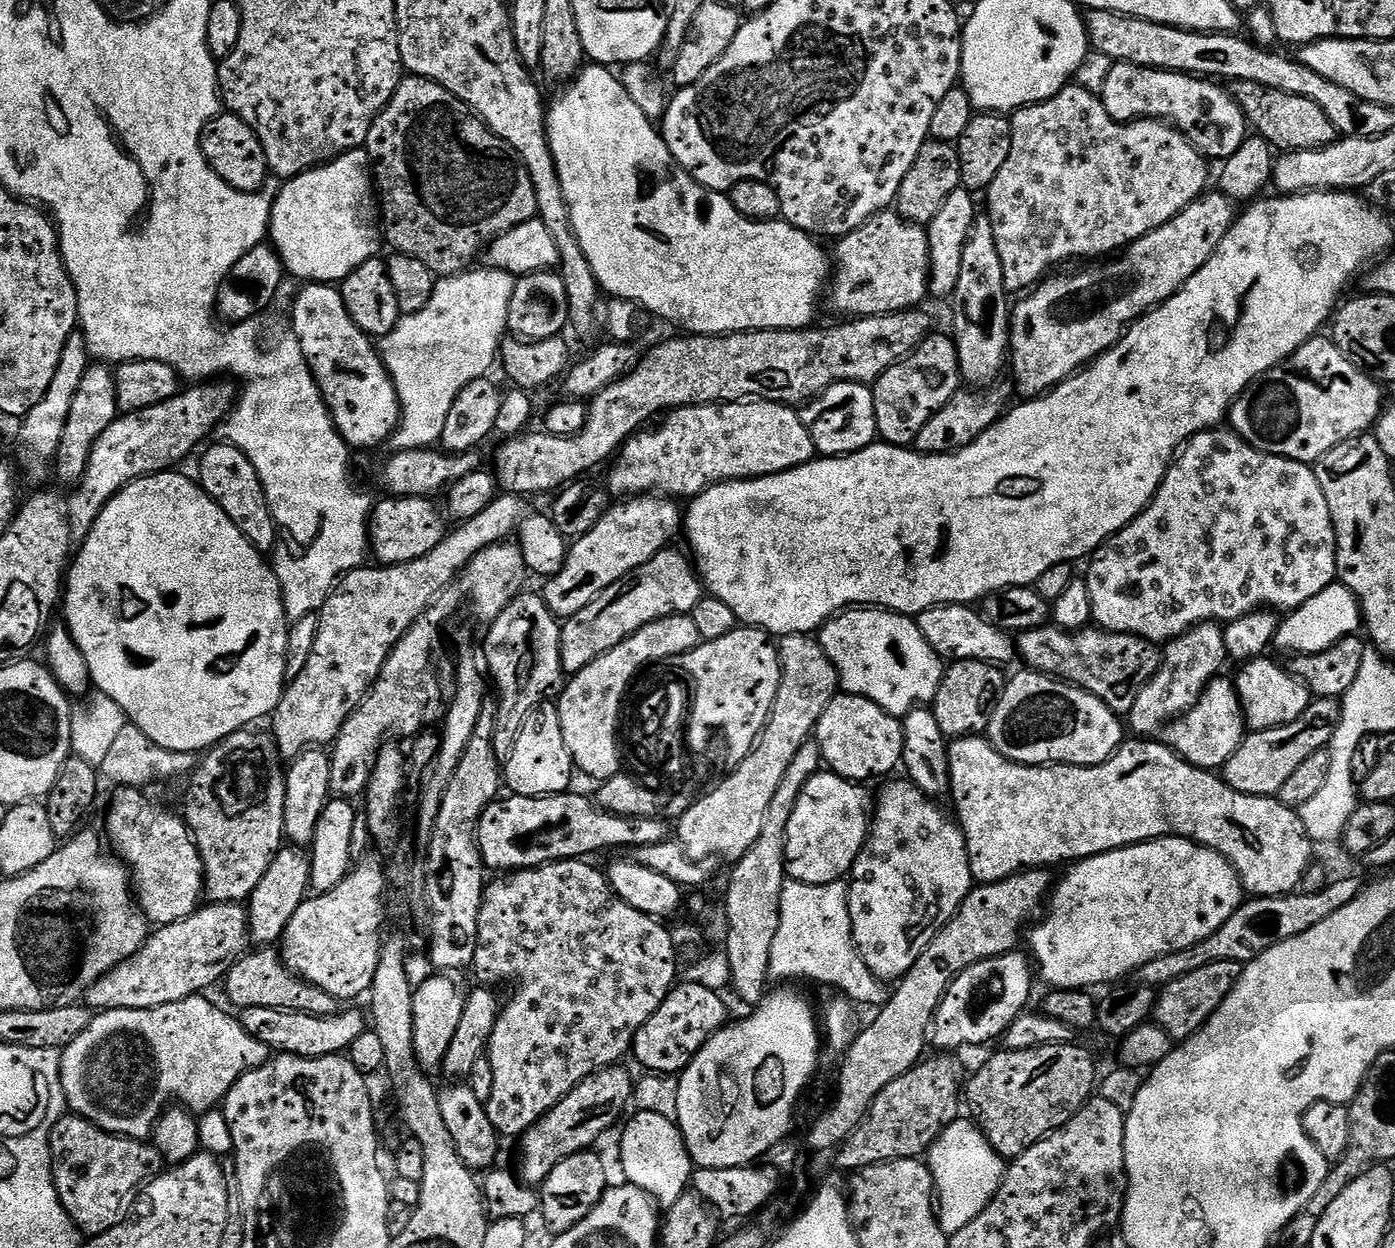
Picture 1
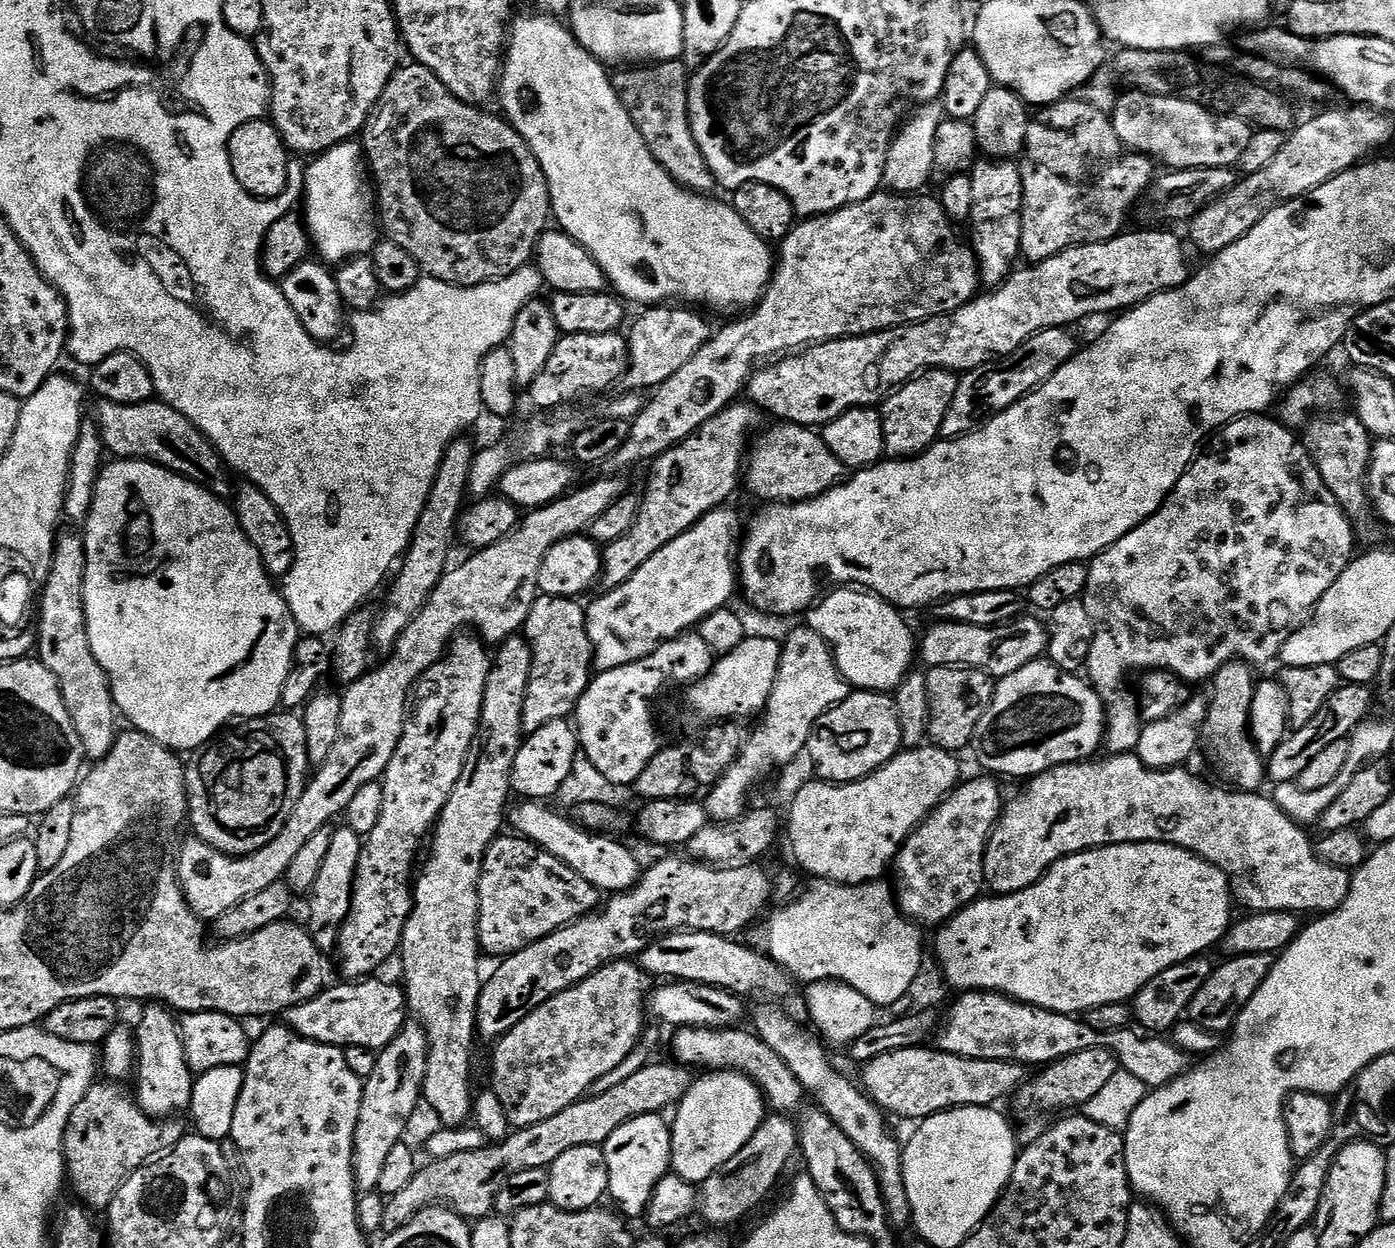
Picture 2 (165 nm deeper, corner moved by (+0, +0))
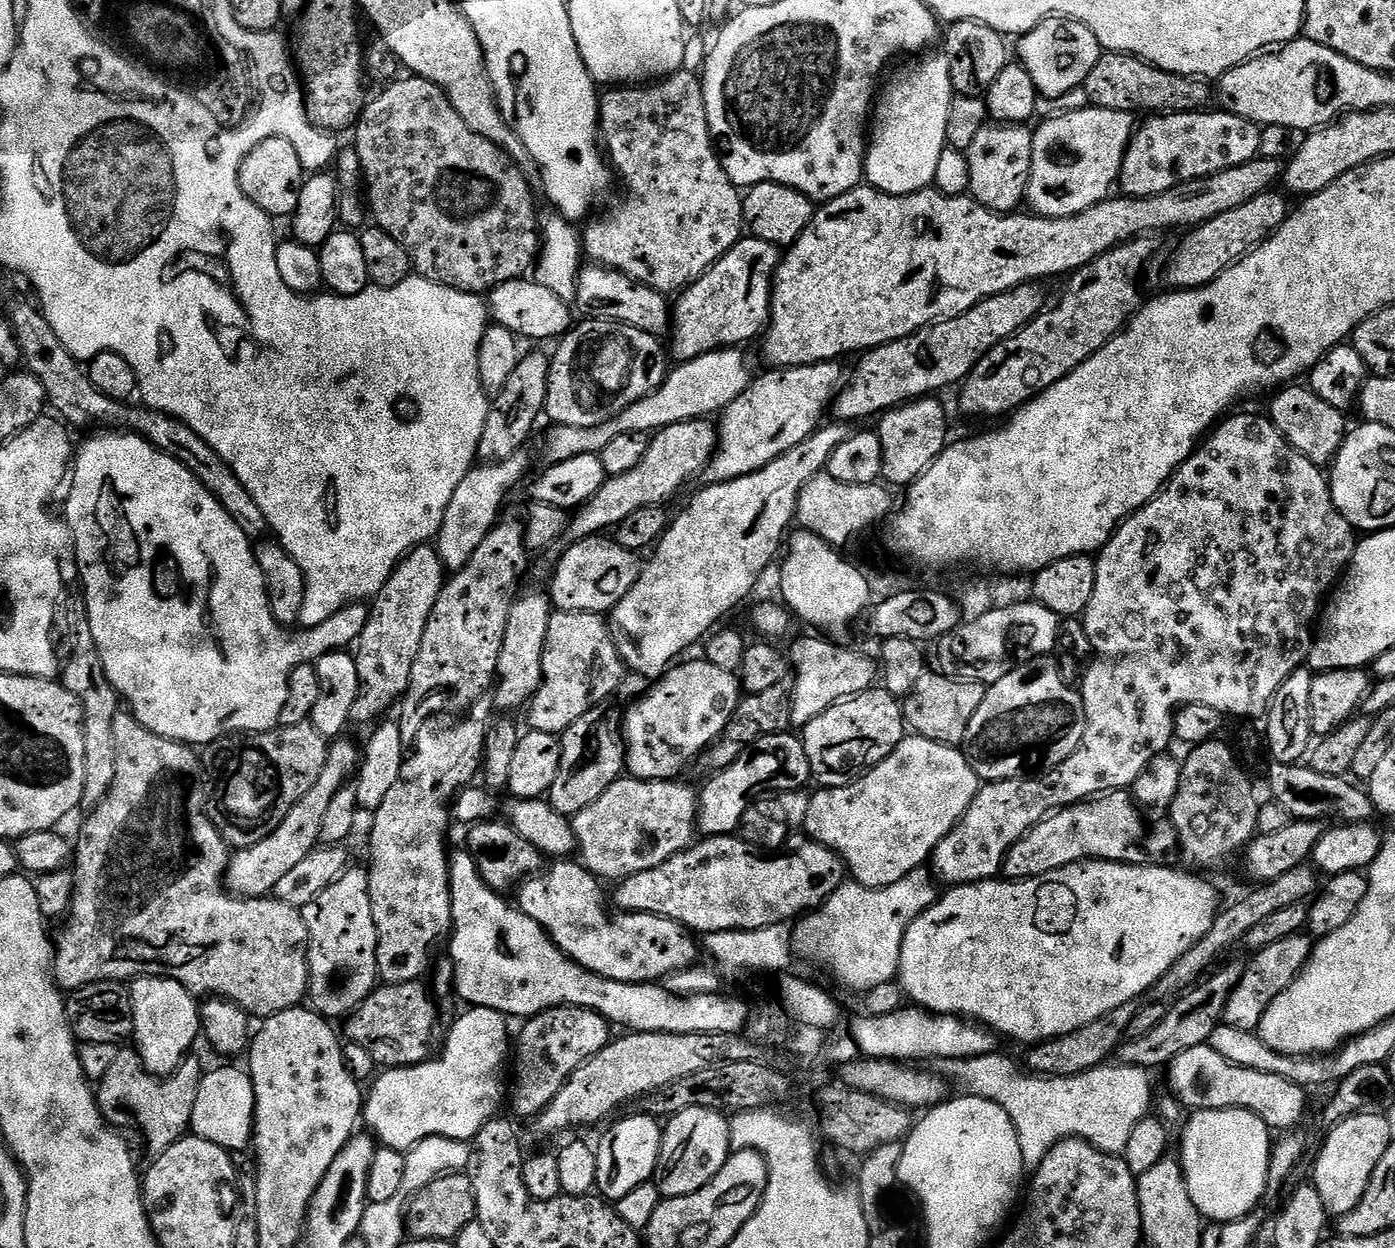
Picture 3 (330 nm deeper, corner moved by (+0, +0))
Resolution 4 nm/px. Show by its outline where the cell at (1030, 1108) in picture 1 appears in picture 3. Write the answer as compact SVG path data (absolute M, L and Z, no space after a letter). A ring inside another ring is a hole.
M1243 959L1232 960L1225 968L1217 967L1207 978L1201 979L1179 998L1173 999L1172 1008L1170 1004L1162 1022L1158 1022L1158 1026L1154 1026L1154 1030L1150 1030L1150 1034L1146 1034L1142 1038L1128 1038L1121 1043L1118 1049L1119 1063L1149 1070L1160 1067L1163 1069L1185 1050L1207 1044L1210 1034L1214 1034L1214 1030L1223 1021L1226 1002L1230 998L1230 994L1234 994L1234 986L1238 986L1238 982L1242 982L1244 966Z

